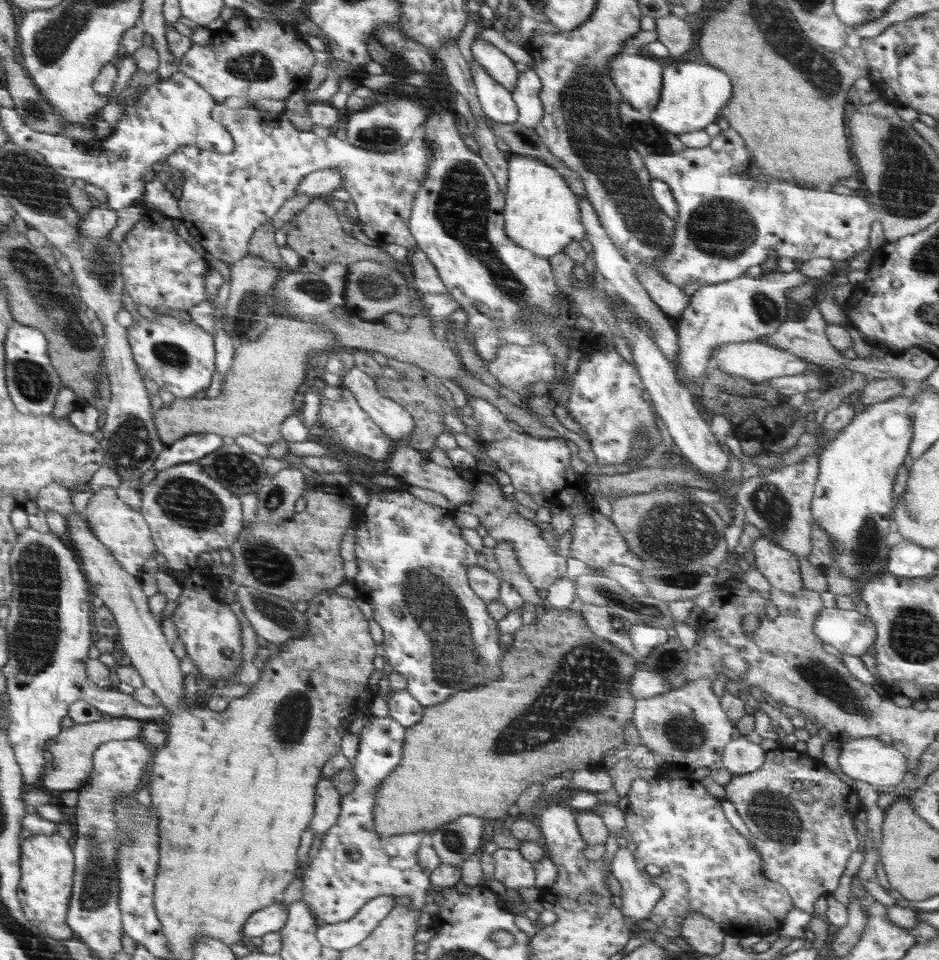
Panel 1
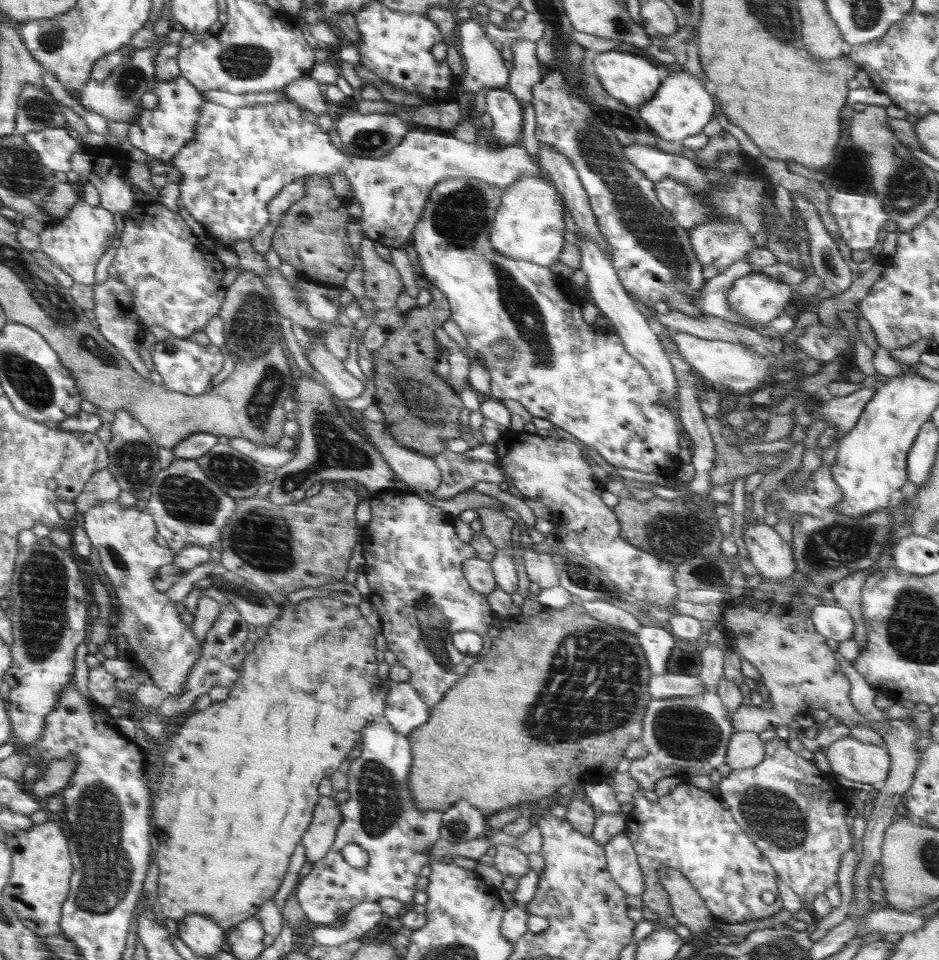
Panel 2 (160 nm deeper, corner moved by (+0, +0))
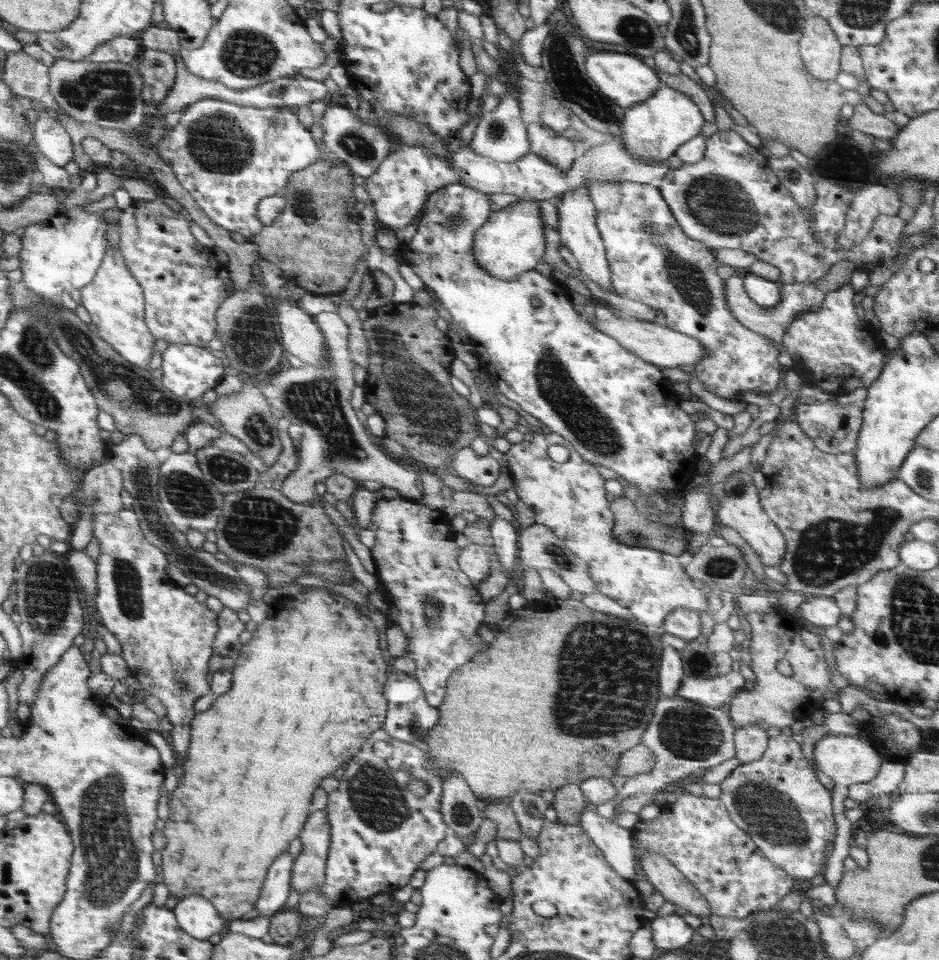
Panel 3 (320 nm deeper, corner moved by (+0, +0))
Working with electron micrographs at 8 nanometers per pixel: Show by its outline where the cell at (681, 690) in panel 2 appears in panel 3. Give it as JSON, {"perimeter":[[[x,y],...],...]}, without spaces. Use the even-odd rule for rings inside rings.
{"perimeter":[[[731,669],[724,676],[716,676],[712,680],[696,680],[684,678],[677,690],[677,699],[701,702],[702,705],[725,707],[735,690],[741,690],[748,684],[740,671]]]}

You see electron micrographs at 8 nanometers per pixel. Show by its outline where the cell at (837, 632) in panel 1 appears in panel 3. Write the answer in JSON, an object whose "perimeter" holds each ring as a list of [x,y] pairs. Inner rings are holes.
{"perimeter":[[[807,595],[801,604],[800,614],[803,619],[816,627],[838,626],[842,613],[832,596]]]}

